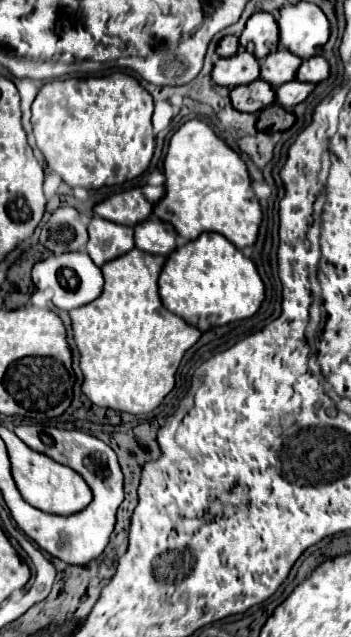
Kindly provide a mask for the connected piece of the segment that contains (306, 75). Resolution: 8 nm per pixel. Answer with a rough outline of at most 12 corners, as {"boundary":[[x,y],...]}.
{"boundary":[[322,56],[300,64],[296,80],[318,84],[328,78]]}

